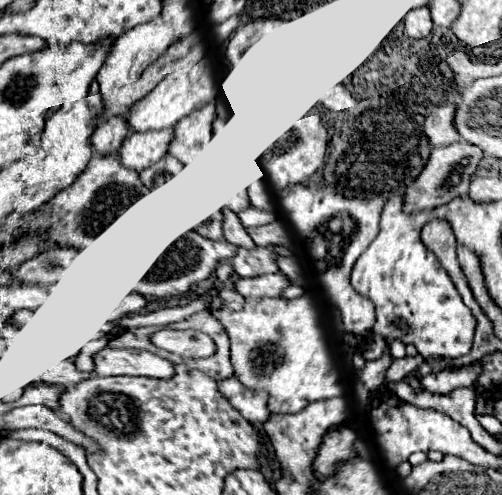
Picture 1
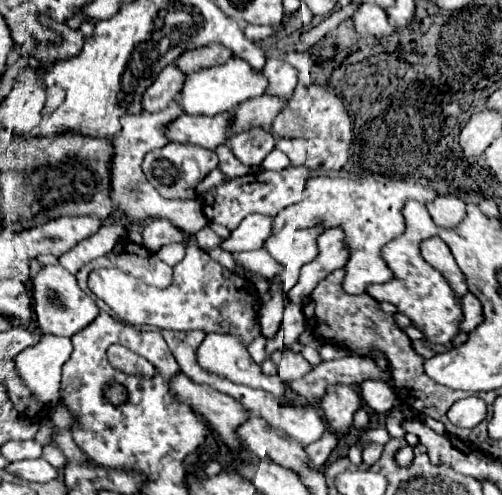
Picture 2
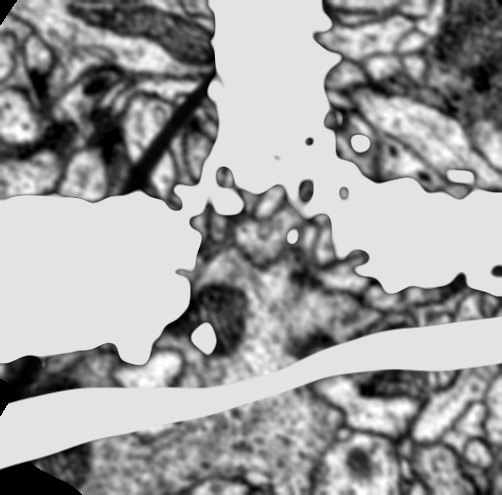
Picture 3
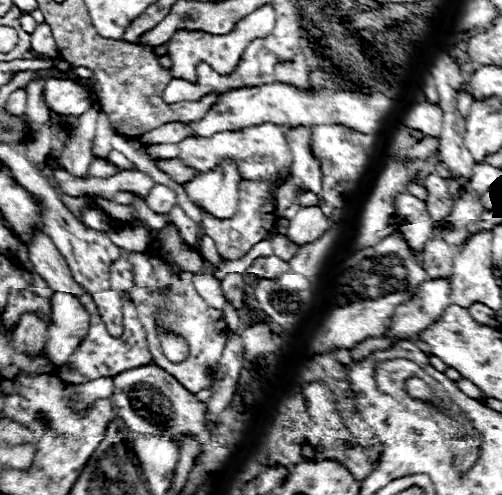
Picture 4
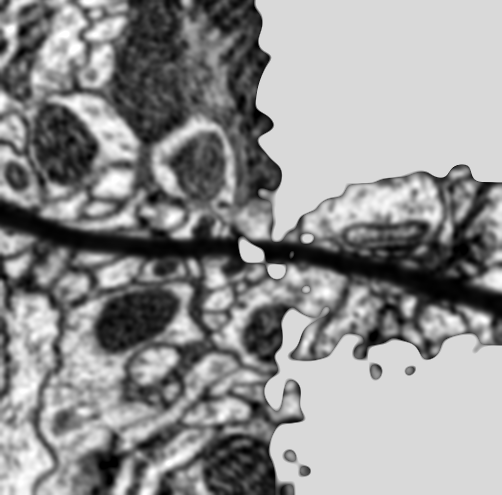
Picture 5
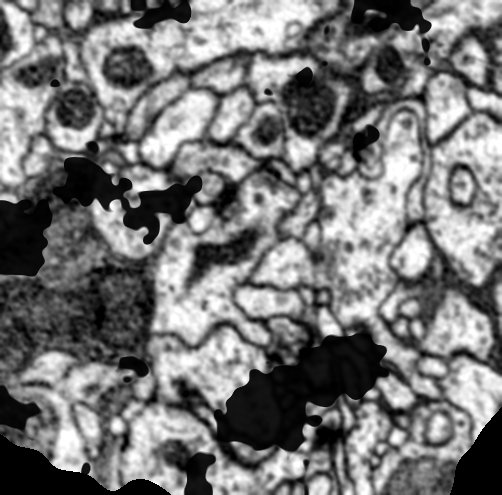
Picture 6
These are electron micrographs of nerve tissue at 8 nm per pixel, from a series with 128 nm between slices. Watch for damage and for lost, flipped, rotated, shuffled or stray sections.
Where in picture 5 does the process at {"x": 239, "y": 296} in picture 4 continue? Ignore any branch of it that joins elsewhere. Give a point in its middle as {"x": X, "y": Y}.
{"x": 213, "y": 322}

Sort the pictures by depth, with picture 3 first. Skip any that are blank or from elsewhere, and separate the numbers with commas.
3, 4, 2, 6, 1, 5

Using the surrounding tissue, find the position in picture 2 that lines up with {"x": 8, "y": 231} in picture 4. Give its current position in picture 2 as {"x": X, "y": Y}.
{"x": 201, "y": 427}

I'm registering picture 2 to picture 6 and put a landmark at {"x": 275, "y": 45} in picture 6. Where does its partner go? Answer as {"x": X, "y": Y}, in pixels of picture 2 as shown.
{"x": 86, "y": 125}

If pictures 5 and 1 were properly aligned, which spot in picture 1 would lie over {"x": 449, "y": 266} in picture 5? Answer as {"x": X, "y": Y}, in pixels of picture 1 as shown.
{"x": 450, "y": 390}

